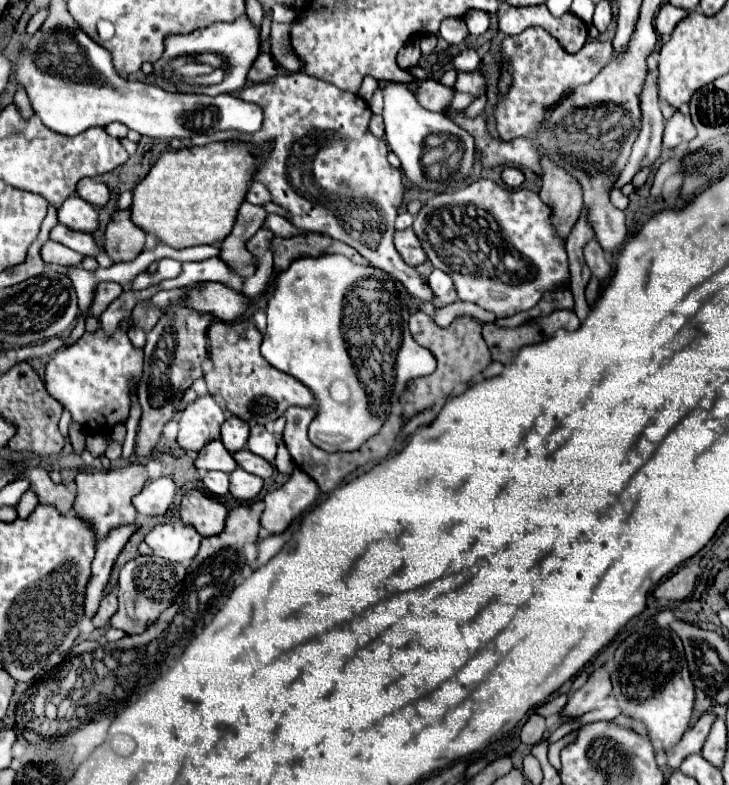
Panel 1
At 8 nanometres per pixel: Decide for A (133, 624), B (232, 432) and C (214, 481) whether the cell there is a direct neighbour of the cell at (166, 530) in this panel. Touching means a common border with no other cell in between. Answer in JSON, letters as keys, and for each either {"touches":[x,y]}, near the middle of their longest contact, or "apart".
{"A":{"touches":[169,560]},"B":"apart","C":"apart"}

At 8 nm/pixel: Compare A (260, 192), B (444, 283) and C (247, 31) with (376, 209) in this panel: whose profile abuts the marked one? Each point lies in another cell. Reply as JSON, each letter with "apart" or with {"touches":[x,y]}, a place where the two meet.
{"A":{"touches":[265,187]},"B":{"touches":[429,289]},"C":{"touches":[241,88]}}

